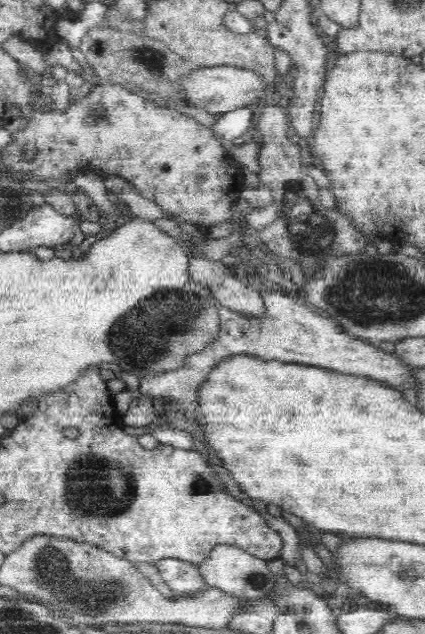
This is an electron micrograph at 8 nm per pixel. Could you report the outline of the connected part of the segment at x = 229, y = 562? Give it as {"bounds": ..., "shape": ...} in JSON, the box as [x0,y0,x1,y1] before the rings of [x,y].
{"bounds":[197,544,276,600],"shape":[[[220,544],[213,547],[209,558],[197,565],[207,586],[228,592],[239,599],[255,600],[271,593],[276,577],[267,566],[266,560],[251,556],[233,545]]]}

